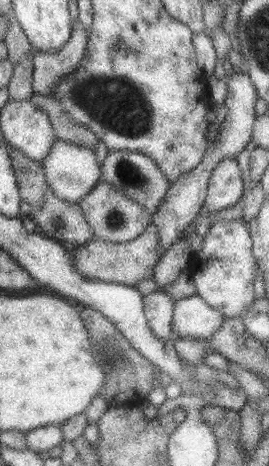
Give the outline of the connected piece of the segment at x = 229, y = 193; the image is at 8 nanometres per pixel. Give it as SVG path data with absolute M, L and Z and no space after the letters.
M222 159L210 172L201 209L222 211L232 207L242 197L242 180L235 159Z

